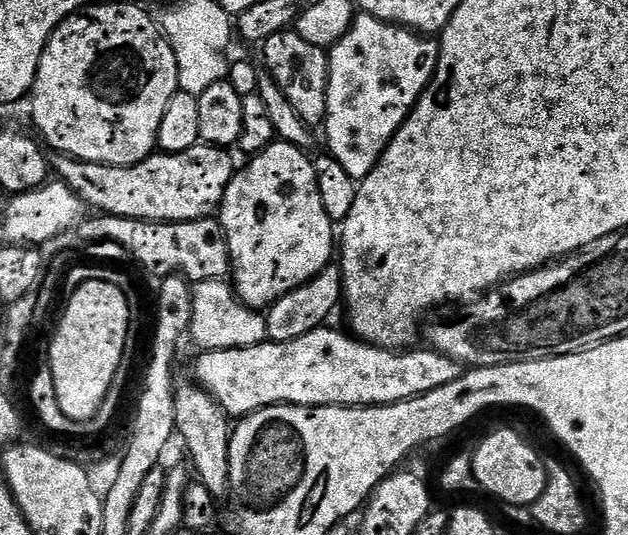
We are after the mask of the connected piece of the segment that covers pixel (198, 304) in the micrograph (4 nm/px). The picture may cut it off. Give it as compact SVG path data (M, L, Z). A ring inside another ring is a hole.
M222 279L201 281L191 288L193 317L189 332L190 342L195 342L203 351L252 347L267 339L266 318L256 308L248 307L235 294L234 286Z

